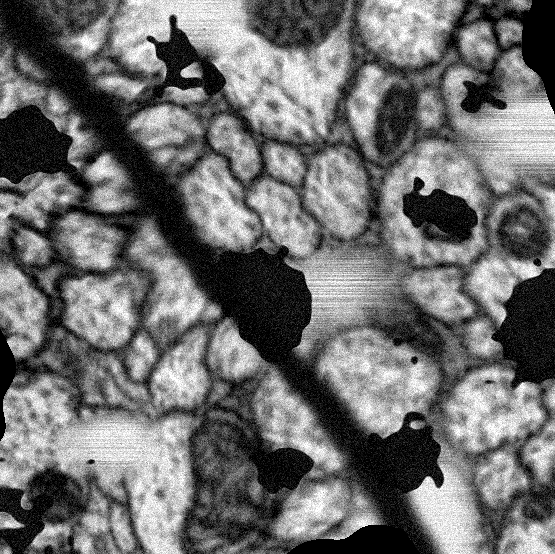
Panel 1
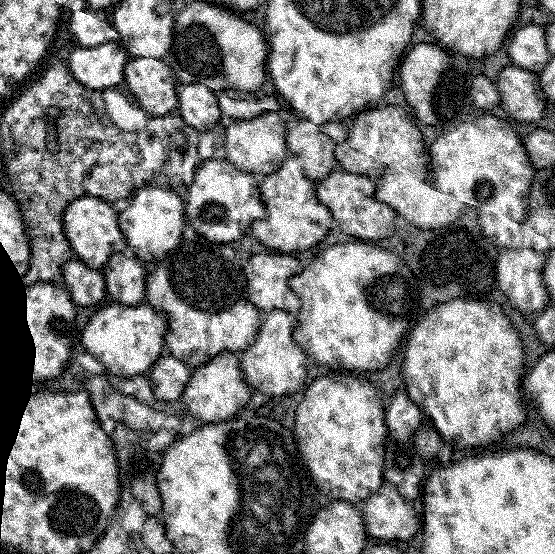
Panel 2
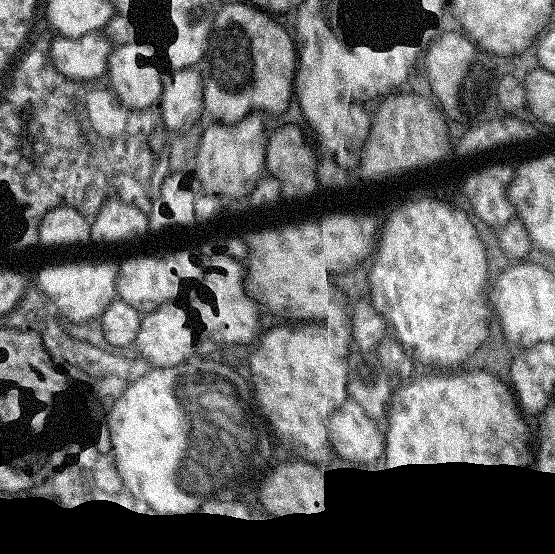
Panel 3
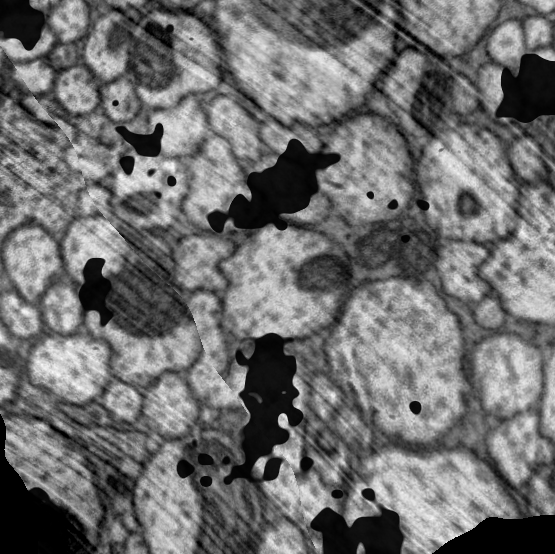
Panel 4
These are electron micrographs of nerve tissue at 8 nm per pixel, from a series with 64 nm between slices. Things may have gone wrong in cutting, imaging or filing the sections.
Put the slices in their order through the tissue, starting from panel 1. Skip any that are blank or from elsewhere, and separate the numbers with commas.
1, 2, 3, 4

